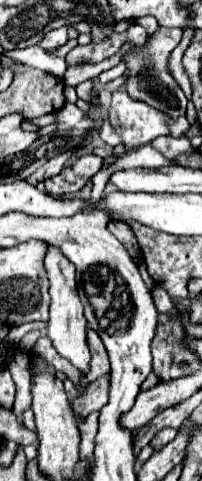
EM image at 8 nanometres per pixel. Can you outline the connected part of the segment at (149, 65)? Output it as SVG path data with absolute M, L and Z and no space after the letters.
M160 27L152 41L146 43L144 47L130 51L126 55L126 73L128 73L128 83L126 83L126 91L132 99L144 101L148 105L152 105L158 111L164 111L166 115L172 115L172 119L178 119L180 115L186 115L186 95L182 93L182 89L178 87L178 83L172 79L172 75L166 69L168 63L168 55L170 51L180 43L182 39L182 29L168 29L168 27Z

